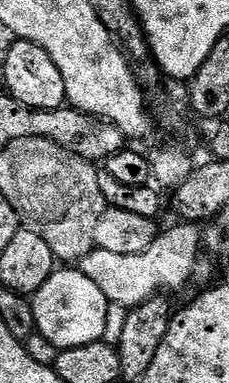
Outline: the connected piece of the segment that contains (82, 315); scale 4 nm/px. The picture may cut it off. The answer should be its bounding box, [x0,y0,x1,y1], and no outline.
[32,269,111,350]

